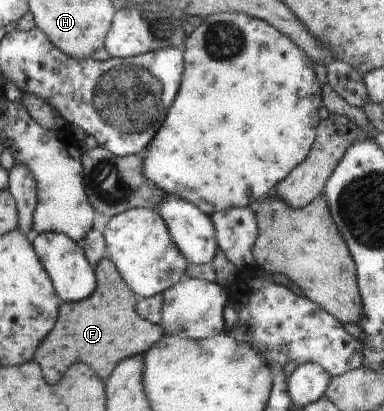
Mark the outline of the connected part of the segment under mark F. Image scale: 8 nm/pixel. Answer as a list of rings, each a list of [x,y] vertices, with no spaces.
[[[108,256],[96,263],[94,269],[98,288],[84,301],[62,304],[54,328],[34,353],[33,360],[44,368],[44,374],[48,374],[48,382],[52,384],[60,382],[64,372],[76,362],[86,362],[106,380],[120,361],[143,355],[152,345],[158,345],[165,335],[161,325],[136,314],[134,291]]]

